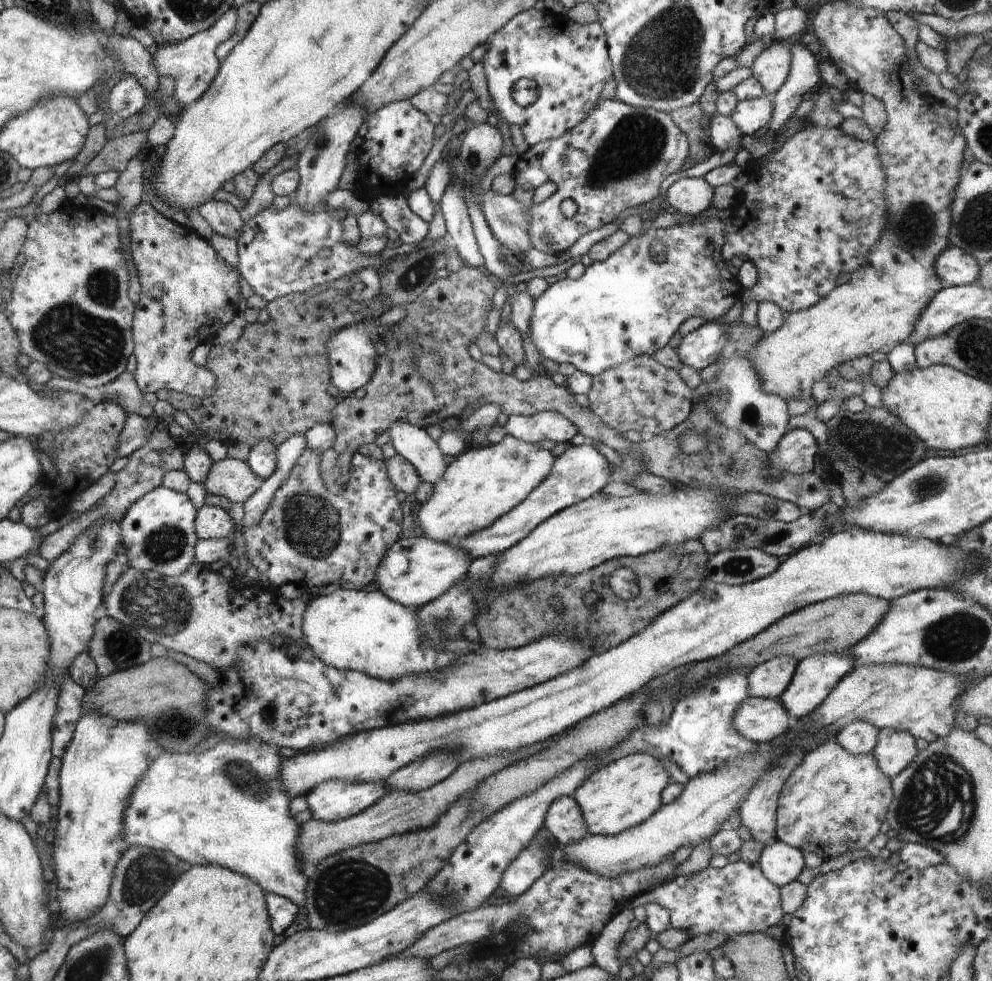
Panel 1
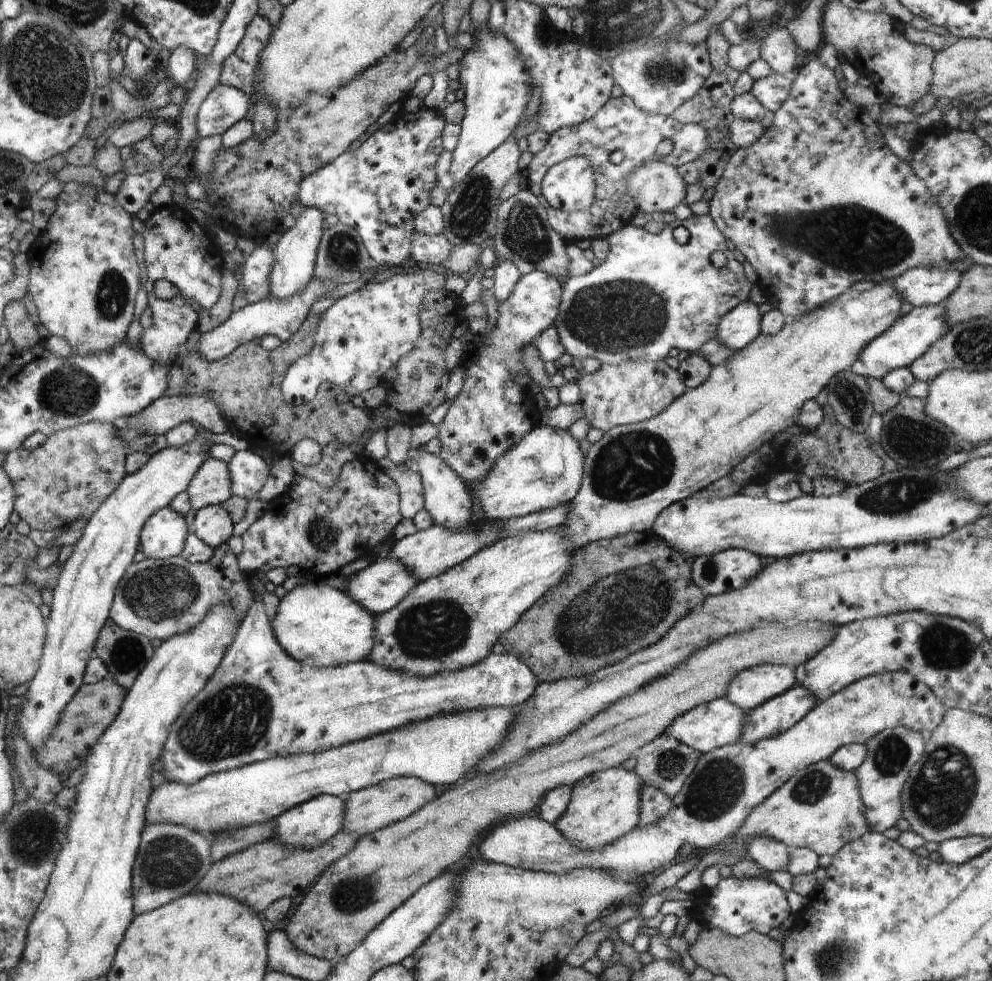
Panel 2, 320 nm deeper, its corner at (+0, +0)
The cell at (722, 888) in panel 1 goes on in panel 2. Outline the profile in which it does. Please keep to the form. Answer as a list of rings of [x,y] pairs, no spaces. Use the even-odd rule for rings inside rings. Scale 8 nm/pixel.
[[[761,877],[752,878],[722,878],[715,888],[701,888],[696,893],[693,907],[688,912],[687,916],[696,922],[700,921],[702,926],[714,927],[730,936],[740,937],[751,931],[757,931],[761,934],[768,935],[774,928],[779,928],[780,925],[790,916],[791,909],[787,900],[787,892],[780,886],[777,886],[774,881],[766,880]]]

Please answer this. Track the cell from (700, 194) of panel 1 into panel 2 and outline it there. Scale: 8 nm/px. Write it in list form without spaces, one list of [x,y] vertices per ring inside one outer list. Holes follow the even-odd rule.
[[[661,158],[638,166],[630,174],[629,192],[636,202],[636,210],[649,218],[672,213],[684,203],[686,182],[676,167],[666,164]]]

